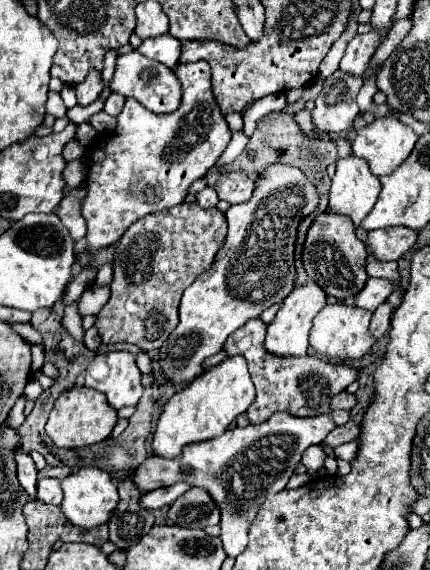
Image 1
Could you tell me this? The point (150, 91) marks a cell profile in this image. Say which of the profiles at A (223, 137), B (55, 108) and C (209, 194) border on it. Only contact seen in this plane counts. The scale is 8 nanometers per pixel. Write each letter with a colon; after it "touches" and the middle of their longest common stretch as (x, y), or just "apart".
A: touches (155, 111)
B: apart
C: apart

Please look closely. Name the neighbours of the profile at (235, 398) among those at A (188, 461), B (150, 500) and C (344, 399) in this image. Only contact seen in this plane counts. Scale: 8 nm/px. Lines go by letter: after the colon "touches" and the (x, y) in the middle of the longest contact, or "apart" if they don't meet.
A: touches (190, 443)
B: apart
C: apart

